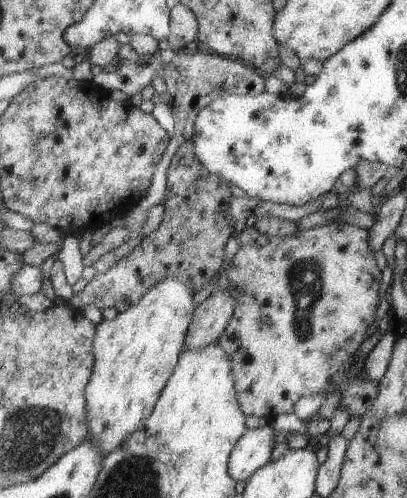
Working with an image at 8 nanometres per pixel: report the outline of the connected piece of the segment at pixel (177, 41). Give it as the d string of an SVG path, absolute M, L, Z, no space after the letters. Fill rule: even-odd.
M182 2L170 11L168 42L170 49L180 52L186 44L197 40L199 24L196 15Z

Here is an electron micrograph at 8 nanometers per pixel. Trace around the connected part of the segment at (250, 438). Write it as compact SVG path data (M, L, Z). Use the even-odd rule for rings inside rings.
M270 422L264 427L248 429L230 453L228 474L236 482L252 476L261 466L270 462L274 443L274 430Z

